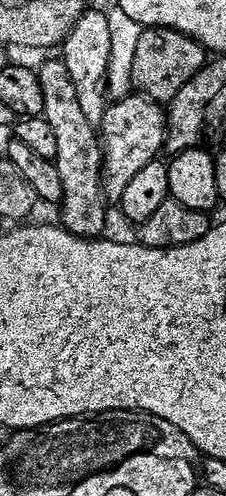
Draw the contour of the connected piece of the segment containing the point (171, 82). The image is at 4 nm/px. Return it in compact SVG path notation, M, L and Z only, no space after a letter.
M146 26L142 36L138 36L138 45L134 51L134 72L132 73L133 87L139 93L153 98L155 102L166 104L204 67L206 51L198 40L165 26Z

